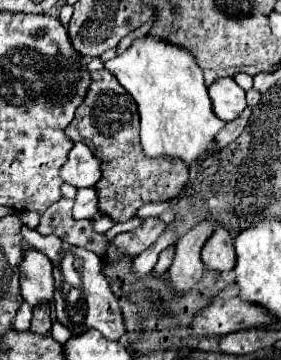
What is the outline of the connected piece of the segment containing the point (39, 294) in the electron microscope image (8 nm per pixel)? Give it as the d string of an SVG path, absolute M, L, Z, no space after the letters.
M24 251L24 261L20 265L20 289L22 297L30 307L50 303L54 297L52 263L40 251Z

